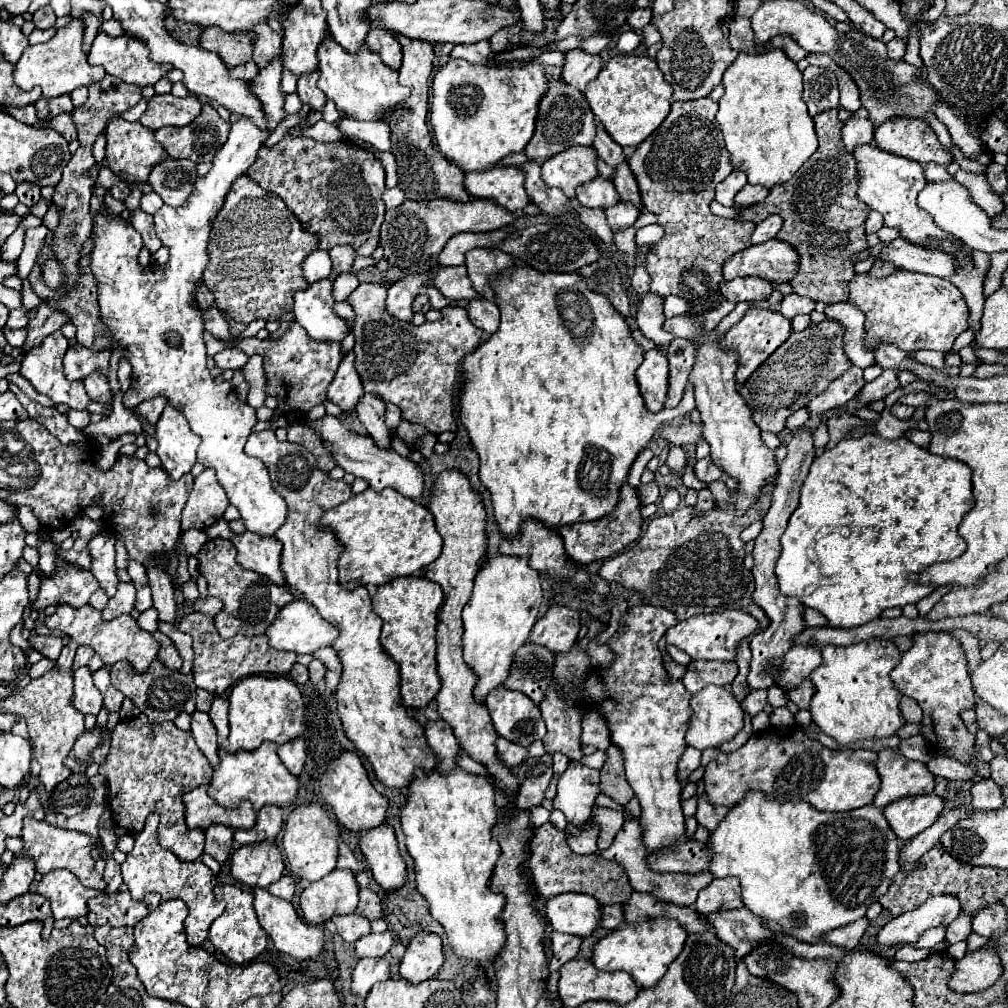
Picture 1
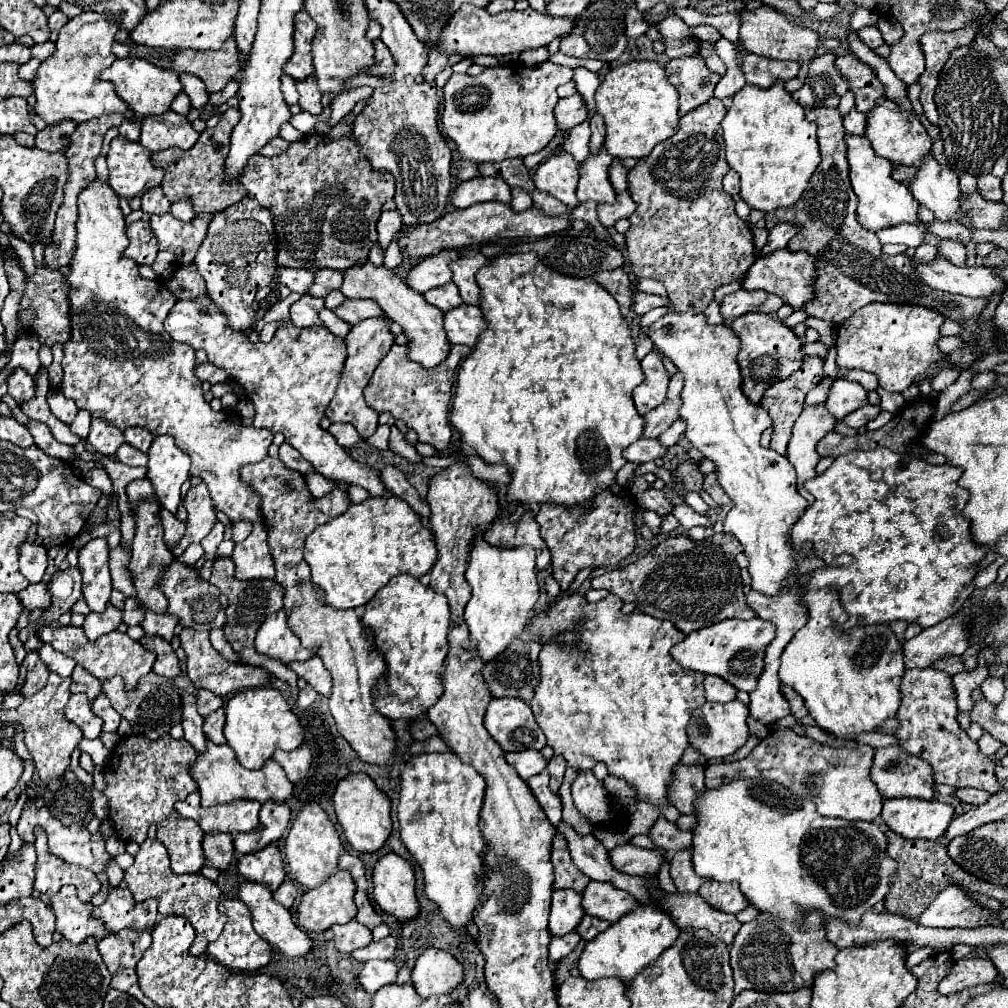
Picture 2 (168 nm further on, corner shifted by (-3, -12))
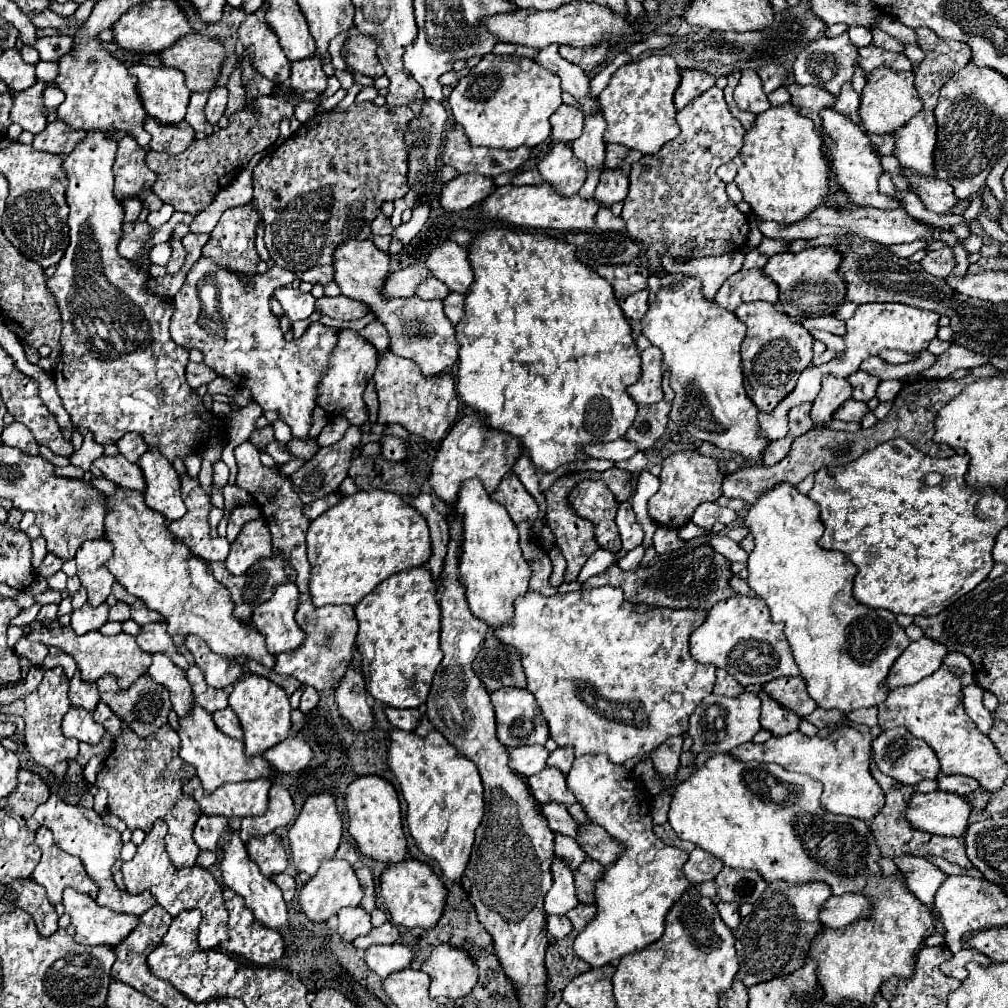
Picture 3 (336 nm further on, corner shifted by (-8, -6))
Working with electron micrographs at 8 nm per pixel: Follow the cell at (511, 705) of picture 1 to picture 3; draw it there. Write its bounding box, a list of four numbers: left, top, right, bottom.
[491,687,549,747]

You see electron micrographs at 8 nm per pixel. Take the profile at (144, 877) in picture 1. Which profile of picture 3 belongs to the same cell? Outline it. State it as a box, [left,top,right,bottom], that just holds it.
[121,819,229,949]

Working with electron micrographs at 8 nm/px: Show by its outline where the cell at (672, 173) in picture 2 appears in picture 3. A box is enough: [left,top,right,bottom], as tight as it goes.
[621,85,749,269]

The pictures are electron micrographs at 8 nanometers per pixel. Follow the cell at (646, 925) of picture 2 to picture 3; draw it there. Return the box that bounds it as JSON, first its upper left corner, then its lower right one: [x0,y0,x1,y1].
[567,755,691,967]

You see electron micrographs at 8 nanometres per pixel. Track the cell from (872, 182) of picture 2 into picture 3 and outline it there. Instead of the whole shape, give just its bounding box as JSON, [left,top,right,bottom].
[821,107,899,209]

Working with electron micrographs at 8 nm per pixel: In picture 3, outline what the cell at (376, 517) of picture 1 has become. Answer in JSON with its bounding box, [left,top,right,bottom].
[307,489,431,607]

